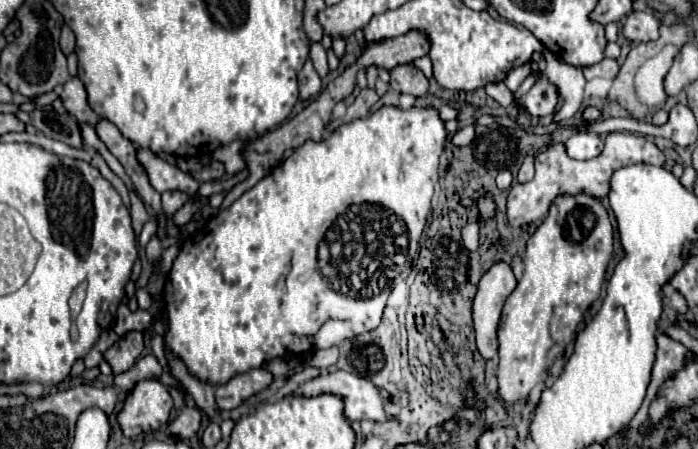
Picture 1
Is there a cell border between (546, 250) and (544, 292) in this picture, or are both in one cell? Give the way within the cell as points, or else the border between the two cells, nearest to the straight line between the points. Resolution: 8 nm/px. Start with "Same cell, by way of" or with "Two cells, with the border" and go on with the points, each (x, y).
Same cell, by way of (547, 271)

